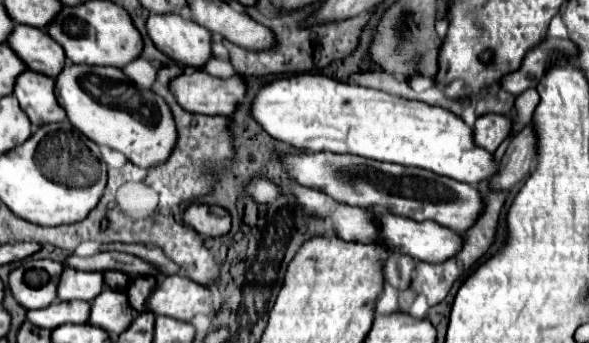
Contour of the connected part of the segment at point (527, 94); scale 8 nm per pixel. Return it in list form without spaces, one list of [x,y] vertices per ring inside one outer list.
[[[529,88],[521,96],[517,96],[517,102],[515,102],[517,116],[513,116],[515,132],[519,132],[523,126],[527,126],[527,122],[533,118],[533,110],[537,108],[537,102],[539,102],[539,94],[535,88]]]

